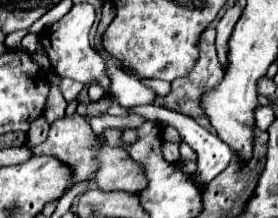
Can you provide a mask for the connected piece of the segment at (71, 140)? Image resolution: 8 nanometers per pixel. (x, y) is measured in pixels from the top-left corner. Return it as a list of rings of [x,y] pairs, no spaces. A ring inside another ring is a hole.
[[[73,114],[53,122],[47,140],[31,150],[33,156],[51,154],[63,160],[73,168],[73,182],[81,182],[91,178],[97,170],[95,148],[99,146],[99,136],[91,130],[87,116]]]

